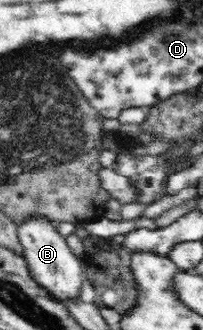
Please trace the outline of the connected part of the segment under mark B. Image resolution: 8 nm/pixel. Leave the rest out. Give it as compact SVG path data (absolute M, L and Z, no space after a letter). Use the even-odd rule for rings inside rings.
M31 215L17 225L19 242L23 245L23 258L27 261L31 277L35 277L35 281L39 281L61 304L71 297L77 297L81 283L85 281L85 272L80 258L71 251L67 239L53 225L52 220L41 215Z

